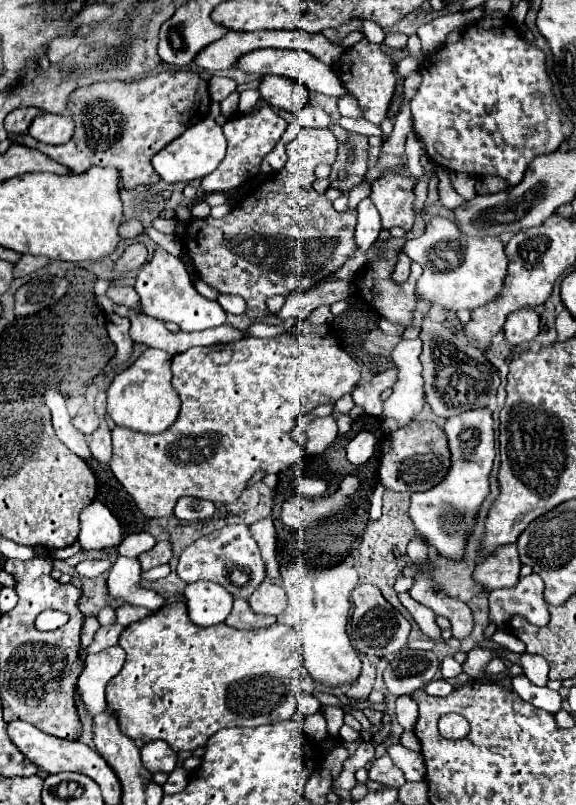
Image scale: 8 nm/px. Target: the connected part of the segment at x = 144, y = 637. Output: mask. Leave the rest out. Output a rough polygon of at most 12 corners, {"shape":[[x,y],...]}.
{"shape":[[126,626],[106,712],[192,752],[296,712],[298,634]]}

